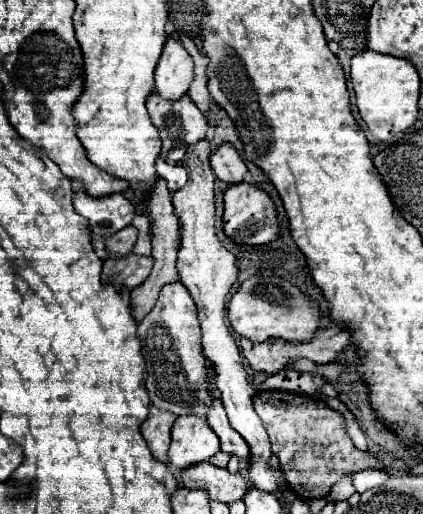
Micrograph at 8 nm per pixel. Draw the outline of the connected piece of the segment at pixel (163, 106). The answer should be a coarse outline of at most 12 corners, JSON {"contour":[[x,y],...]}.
{"contour":[[189,95],[147,97],[161,133],[163,159],[173,141],[191,145],[207,133],[207,119]]}

